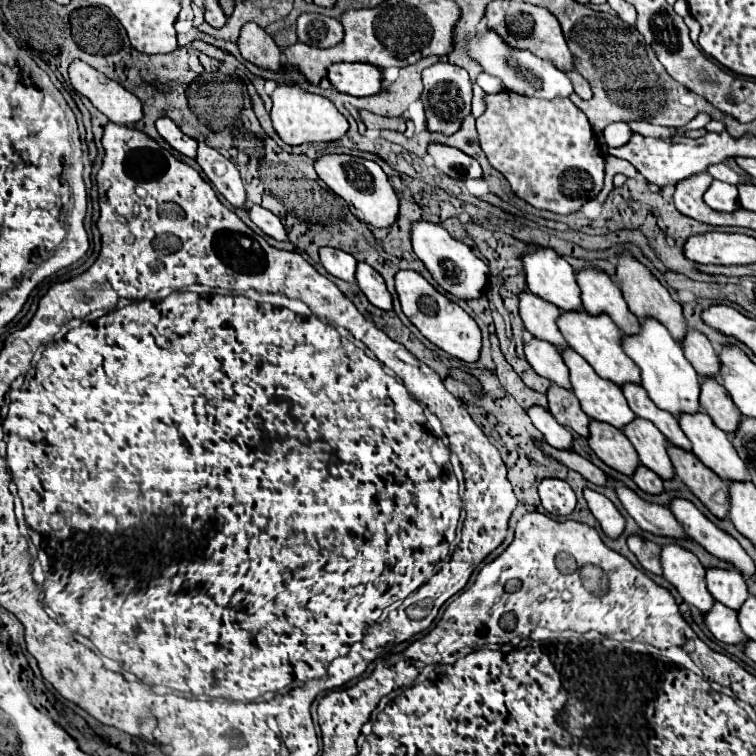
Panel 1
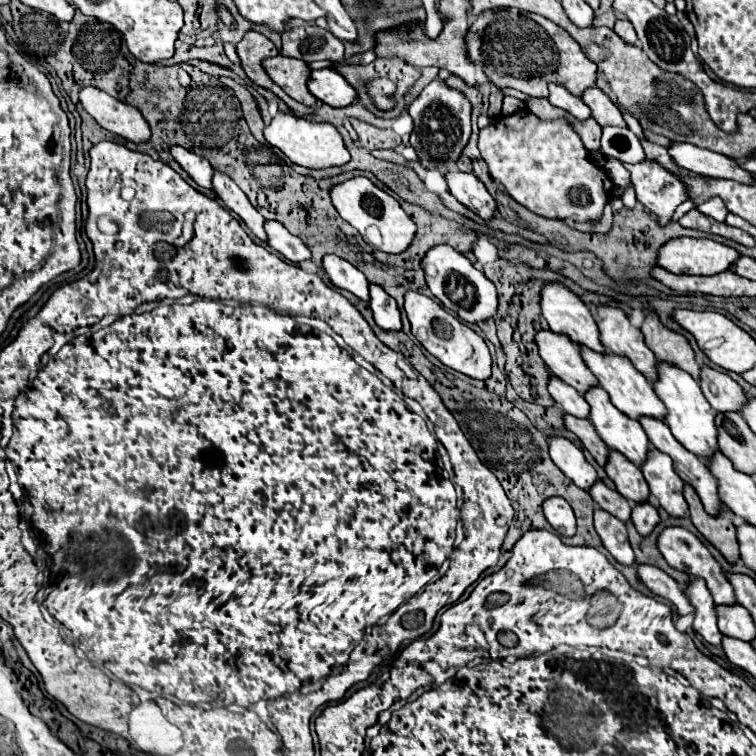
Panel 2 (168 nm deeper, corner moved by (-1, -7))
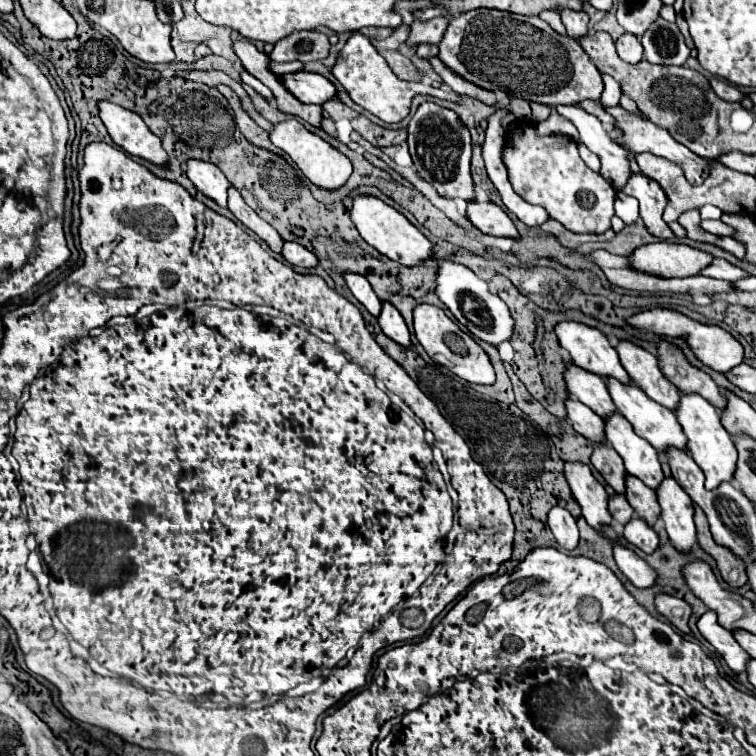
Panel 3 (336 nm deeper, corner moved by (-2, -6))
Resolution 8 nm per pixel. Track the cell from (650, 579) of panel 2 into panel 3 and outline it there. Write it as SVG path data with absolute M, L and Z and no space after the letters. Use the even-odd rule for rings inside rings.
M660 593L656 597L656 607L658 607L658 613L664 615L676 629L680 629L682 633L690 633L690 627L688 627L688 619L690 619L690 605L678 597L672 597L672 595L666 595L666 593Z

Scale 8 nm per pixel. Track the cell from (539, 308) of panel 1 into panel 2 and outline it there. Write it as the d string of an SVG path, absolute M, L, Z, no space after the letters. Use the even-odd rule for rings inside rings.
M541 328L535 334L535 342L539 356L543 358L547 368L555 376L577 388L577 392L585 394L585 390L597 386L597 378L587 370L581 354L577 354L577 346L569 340L569 336Z

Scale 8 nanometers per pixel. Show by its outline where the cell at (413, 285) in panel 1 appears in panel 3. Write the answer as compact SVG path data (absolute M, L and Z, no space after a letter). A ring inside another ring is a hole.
M418 305L414 309L414 333L420 345L424 347L424 351L432 359L446 359L450 365L444 365L444 367L448 367L460 379L468 383L478 383L478 385L492 385L496 381L494 367L488 355L484 353L484 349L468 333L464 333L440 307Z

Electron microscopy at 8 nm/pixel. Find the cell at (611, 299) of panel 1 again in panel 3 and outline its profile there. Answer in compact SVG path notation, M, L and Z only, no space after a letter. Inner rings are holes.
M628 341L618 343L616 351L632 381L650 399L654 399L656 403L660 403L670 411L678 409L680 391L662 375L662 371L658 369L658 359L654 355L650 355L642 347L636 347L634 343L628 343Z

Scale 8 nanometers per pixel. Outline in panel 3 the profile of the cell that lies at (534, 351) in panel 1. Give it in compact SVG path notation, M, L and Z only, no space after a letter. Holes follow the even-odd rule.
M566 401L566 411L568 411L568 421L572 423L572 427L586 437L592 445L602 445L606 441L606 433L604 433L604 419L594 415L584 403L578 401Z

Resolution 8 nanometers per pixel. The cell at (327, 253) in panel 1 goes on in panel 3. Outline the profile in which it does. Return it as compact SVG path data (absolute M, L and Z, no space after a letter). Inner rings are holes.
M346 273L344 279L346 279L346 285L352 291L352 295L368 309L368 313L374 315L374 317L378 317L380 311L382 311L382 303L374 295L370 283L366 283L366 279L362 279L362 275L356 275L356 273Z

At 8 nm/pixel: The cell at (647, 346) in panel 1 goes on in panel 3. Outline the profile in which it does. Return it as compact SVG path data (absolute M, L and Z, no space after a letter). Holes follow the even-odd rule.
M682 395L676 417L678 417L678 423L682 425L682 429L688 437L690 457L696 461L696 465L706 475L706 487L716 489L720 483L732 481L734 471L736 471L738 451L734 447L732 437L726 433L726 429L720 423L720 413L700 395Z

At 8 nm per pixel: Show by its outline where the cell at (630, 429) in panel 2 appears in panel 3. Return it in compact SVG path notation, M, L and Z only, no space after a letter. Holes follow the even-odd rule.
M620 413L606 421L606 441L624 459L626 471L630 475L638 477L654 491L660 487L664 473L658 461L658 451L654 451L646 439L634 433L632 425Z

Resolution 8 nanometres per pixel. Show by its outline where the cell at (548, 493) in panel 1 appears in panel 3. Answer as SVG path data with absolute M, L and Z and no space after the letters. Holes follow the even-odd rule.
M552 507L548 513L548 527L562 549L572 551L578 545L576 519L562 507Z

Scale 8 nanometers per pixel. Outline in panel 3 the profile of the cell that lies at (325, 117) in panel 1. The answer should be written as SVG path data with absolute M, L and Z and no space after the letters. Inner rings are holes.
M290 119L290 121L274 125L274 129L270 133L270 141L278 149L282 149L286 155L290 155L290 159L300 167L300 171L308 177L308 181L314 183L314 185L318 185L320 189L336 191L336 189L340 189L348 181L348 177L352 173L352 163L348 161L348 157L344 157L340 151L336 151L334 147L330 147L324 139L320 139L318 135L314 135L312 131L308 131L296 119Z

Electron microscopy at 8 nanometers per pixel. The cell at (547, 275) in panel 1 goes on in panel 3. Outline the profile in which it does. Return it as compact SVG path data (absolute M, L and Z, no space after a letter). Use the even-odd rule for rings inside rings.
M564 321L558 325L556 335L560 339L560 345L570 353L572 361L578 367L600 375L602 379L614 377L624 385L632 383L630 375L618 359L616 349L598 329L574 321Z

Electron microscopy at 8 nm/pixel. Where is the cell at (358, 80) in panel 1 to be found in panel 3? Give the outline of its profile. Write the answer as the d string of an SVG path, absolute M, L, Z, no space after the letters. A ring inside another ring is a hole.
M298 71L298 73L290 73L290 75L280 75L280 83L284 83L284 87L300 103L322 105L324 101L328 101L328 99L332 99L336 95L334 85L326 77L322 77L318 73Z

